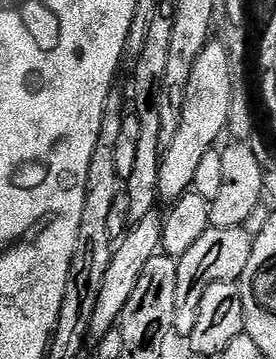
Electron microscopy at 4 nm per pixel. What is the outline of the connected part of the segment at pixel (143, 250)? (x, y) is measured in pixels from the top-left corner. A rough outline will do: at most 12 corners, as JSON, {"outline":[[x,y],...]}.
{"outline":[[146,214],[115,245],[89,337],[99,342],[161,251],[164,216]]}

